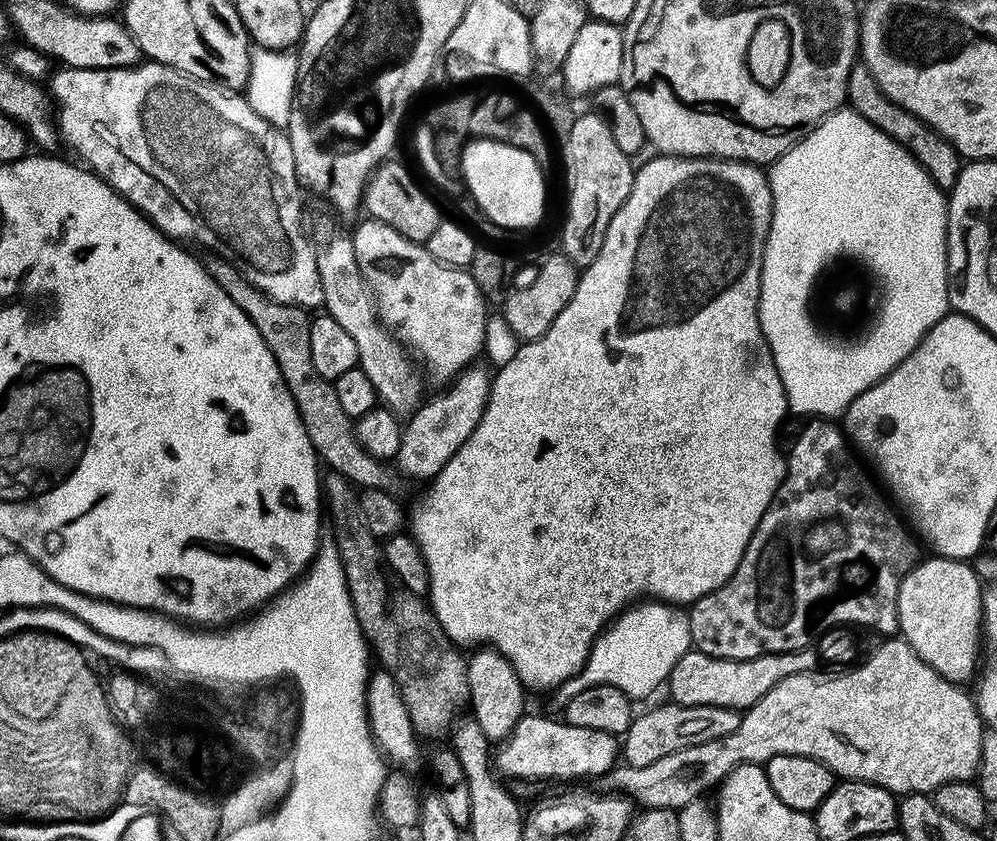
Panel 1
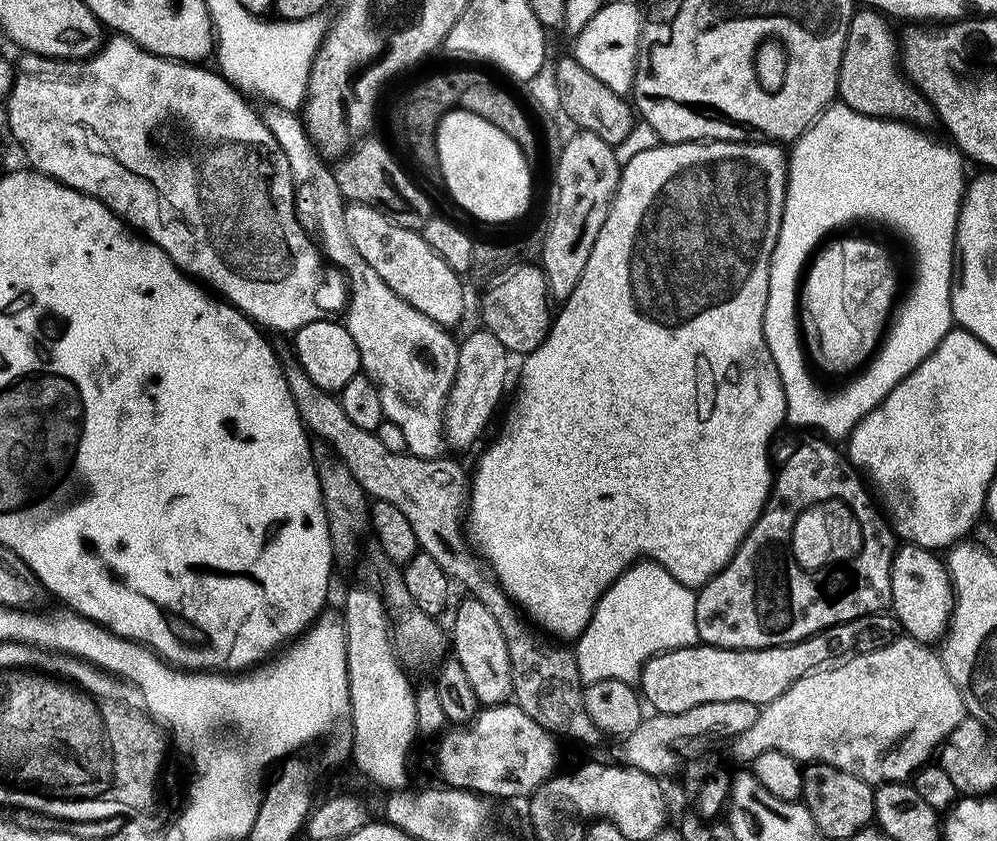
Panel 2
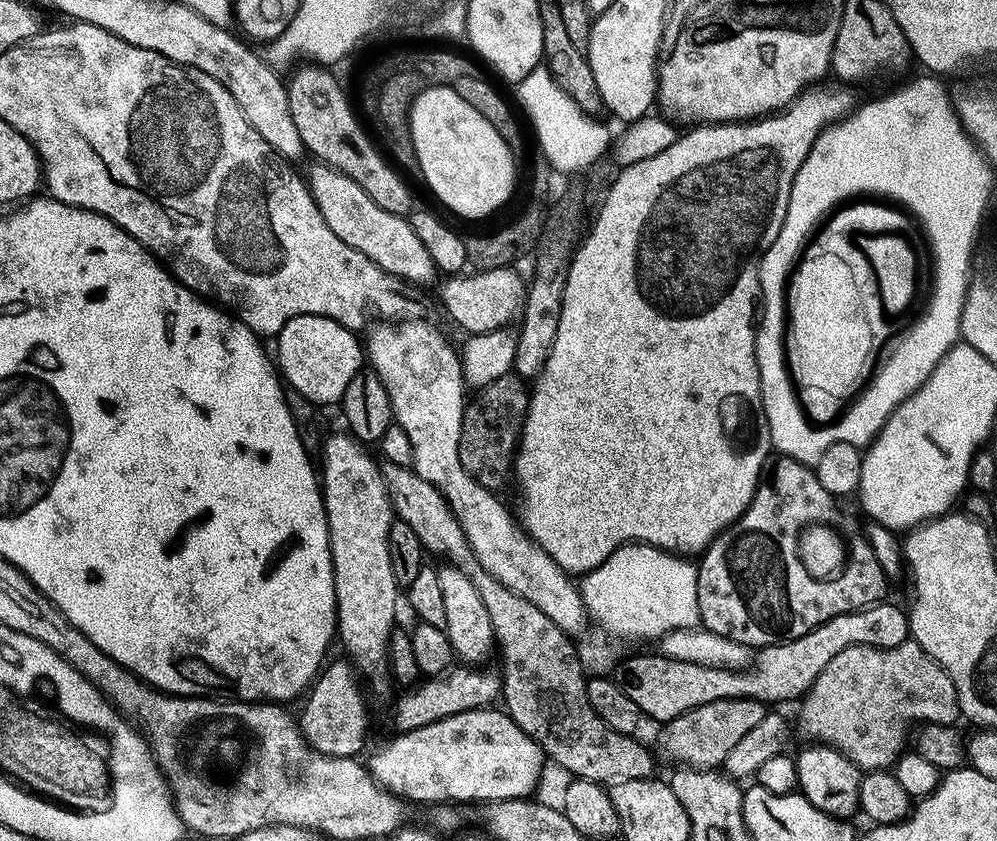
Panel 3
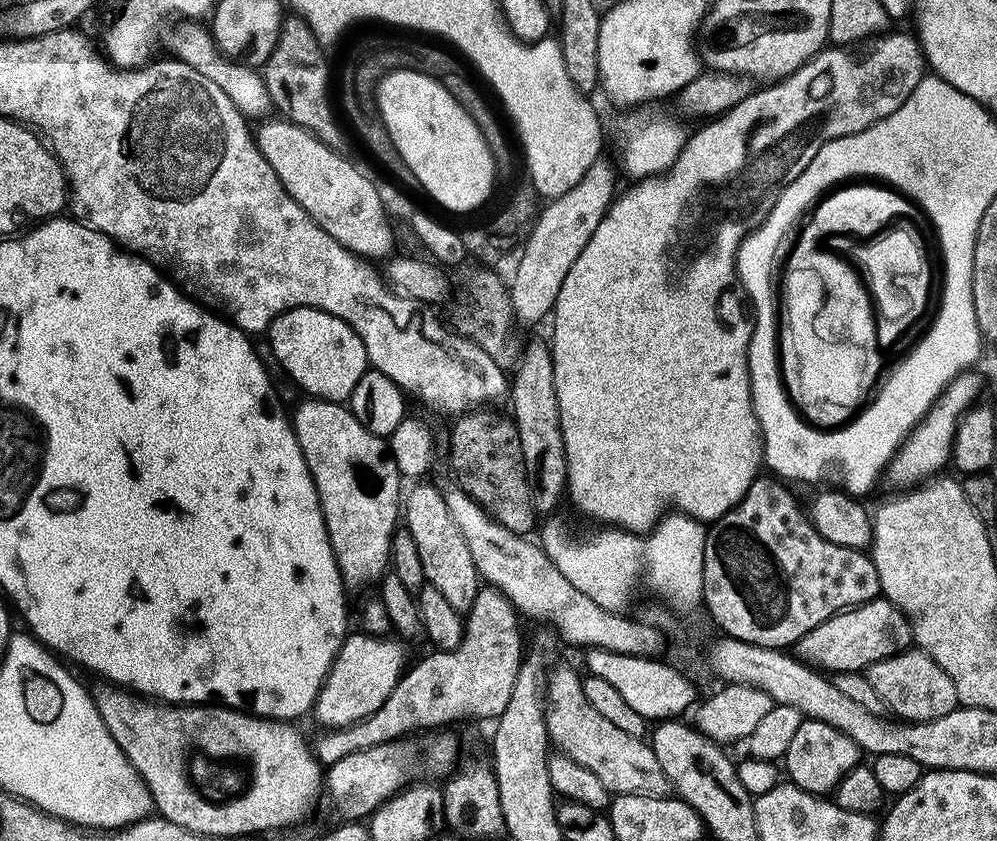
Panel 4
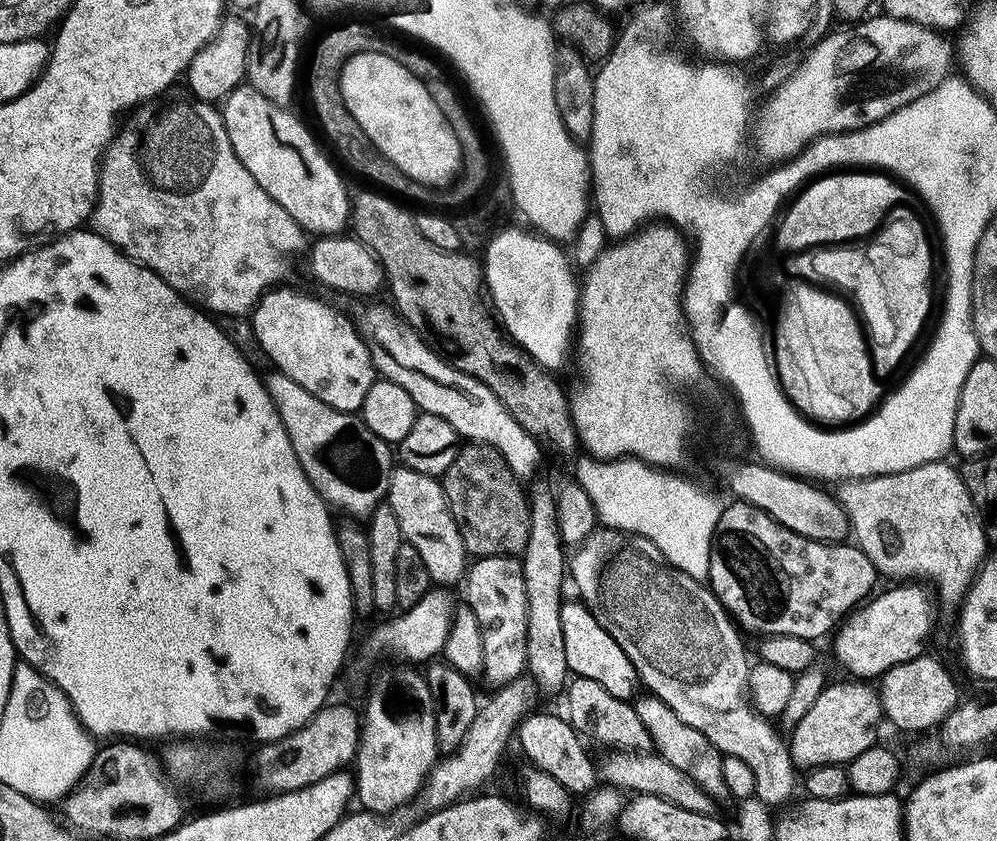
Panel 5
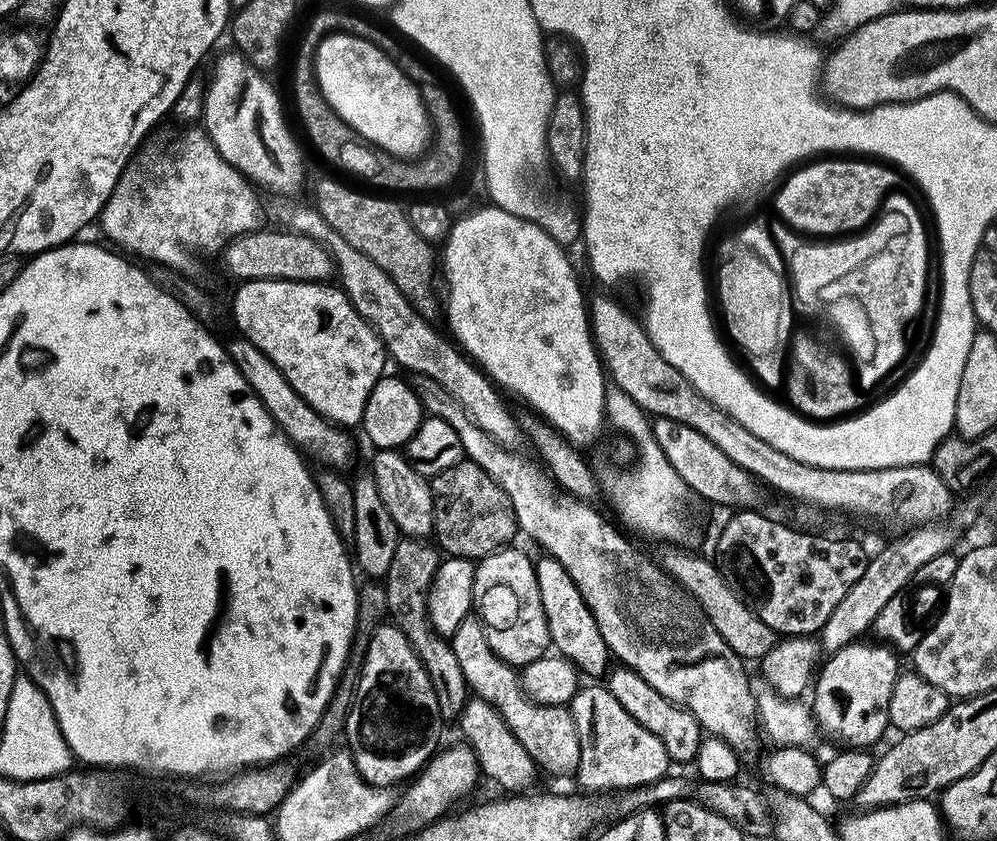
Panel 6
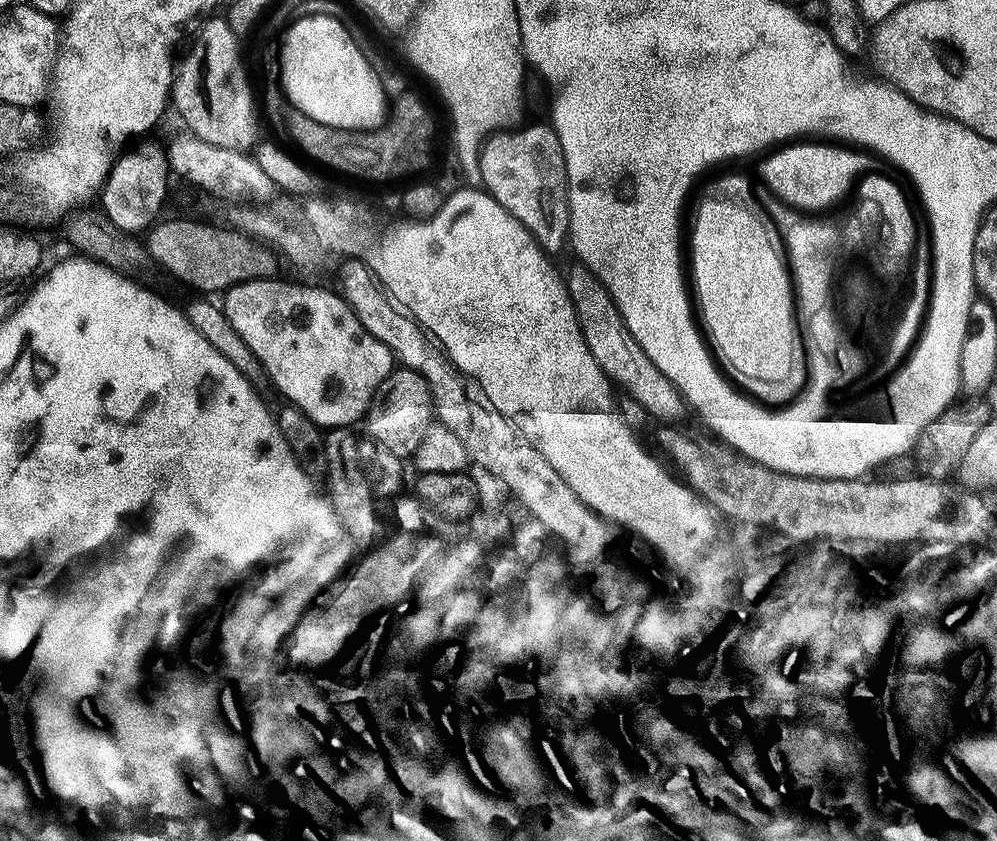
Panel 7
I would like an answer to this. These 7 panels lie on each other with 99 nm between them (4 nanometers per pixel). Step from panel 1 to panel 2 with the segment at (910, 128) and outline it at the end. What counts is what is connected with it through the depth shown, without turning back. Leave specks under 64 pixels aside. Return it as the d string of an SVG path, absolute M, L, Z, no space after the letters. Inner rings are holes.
M857 7L850 18L842 62L838 70L839 103L863 116L879 120L899 120L921 130L937 127L938 117L932 103L925 98L904 75L898 51L898 36L890 25L889 17L875 8Z

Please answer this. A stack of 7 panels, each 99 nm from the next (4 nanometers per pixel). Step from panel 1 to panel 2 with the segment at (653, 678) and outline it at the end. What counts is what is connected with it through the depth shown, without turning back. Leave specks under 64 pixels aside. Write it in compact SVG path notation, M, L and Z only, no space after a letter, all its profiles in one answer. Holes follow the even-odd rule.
M637 561L623 572L597 602L586 630L574 644L573 656L583 685L598 681L639 681L641 671L650 657L670 649L689 648L699 643L697 634L696 592L678 582L661 564Z

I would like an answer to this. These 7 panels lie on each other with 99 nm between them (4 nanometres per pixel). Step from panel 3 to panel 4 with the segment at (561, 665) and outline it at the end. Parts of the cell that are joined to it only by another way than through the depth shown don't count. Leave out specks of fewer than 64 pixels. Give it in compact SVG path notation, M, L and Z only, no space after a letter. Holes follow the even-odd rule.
M553 667L544 688L544 725L551 747L561 756L568 756L578 766L586 766L606 786L609 793L637 792L643 796L669 795L666 770L654 758L654 750L647 739L618 730L614 722L602 718L584 693L581 673L572 668Z

